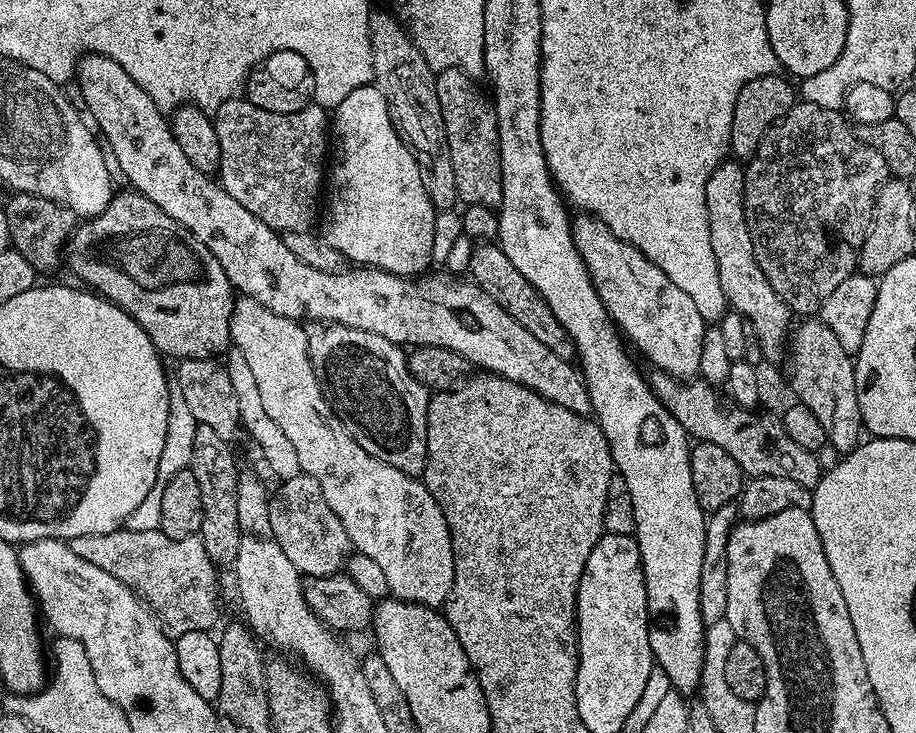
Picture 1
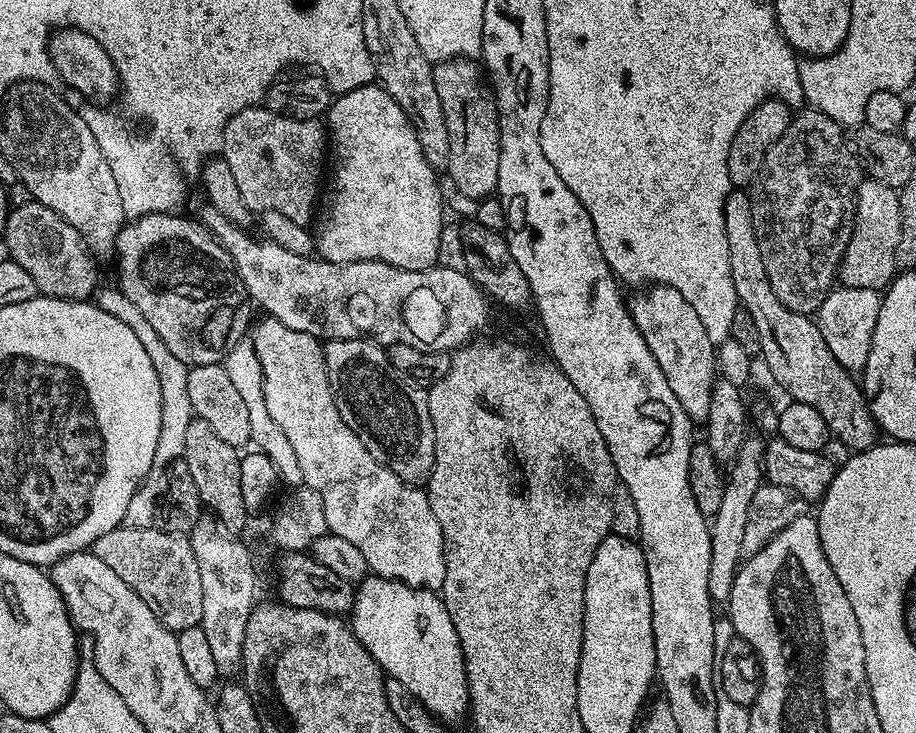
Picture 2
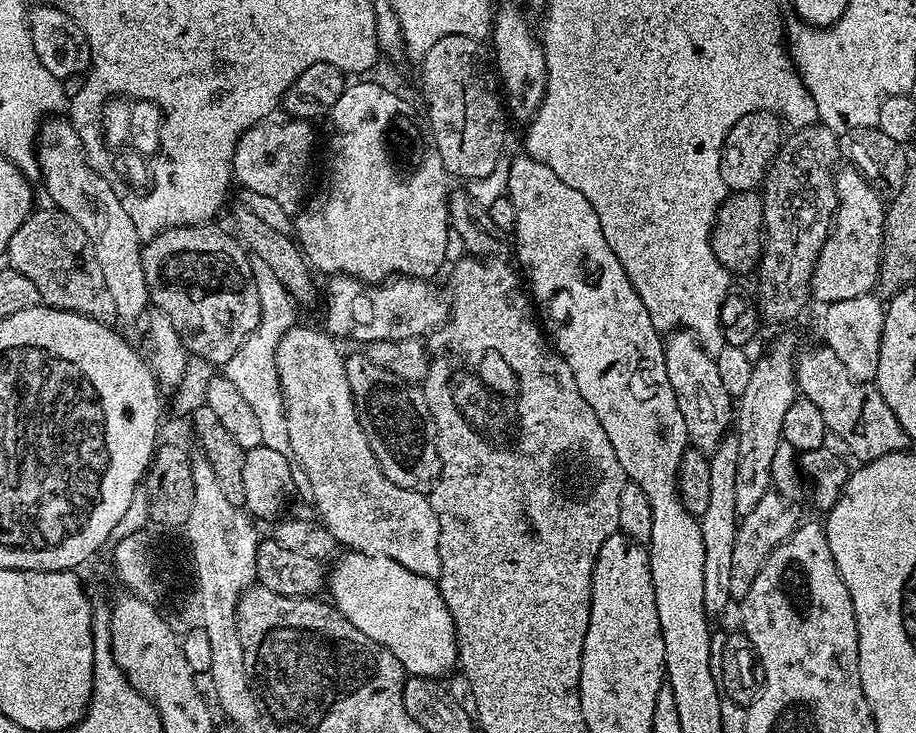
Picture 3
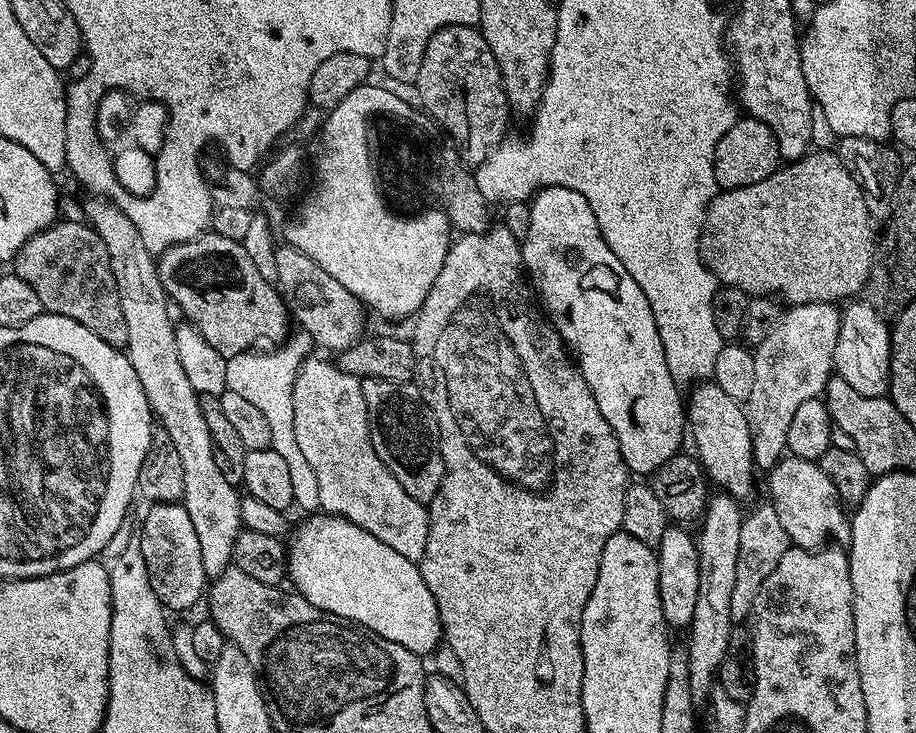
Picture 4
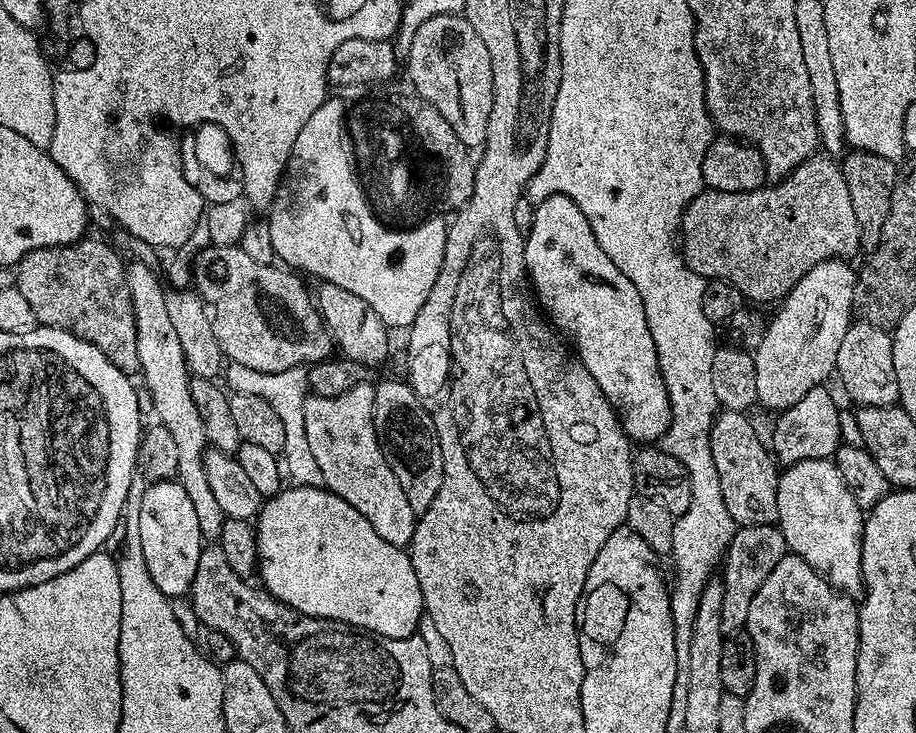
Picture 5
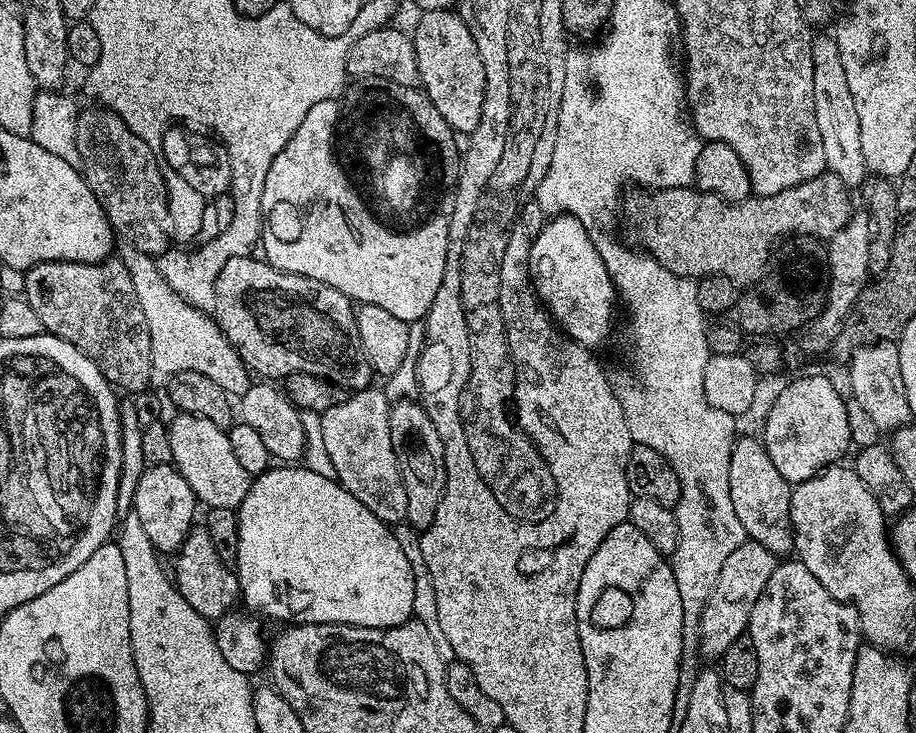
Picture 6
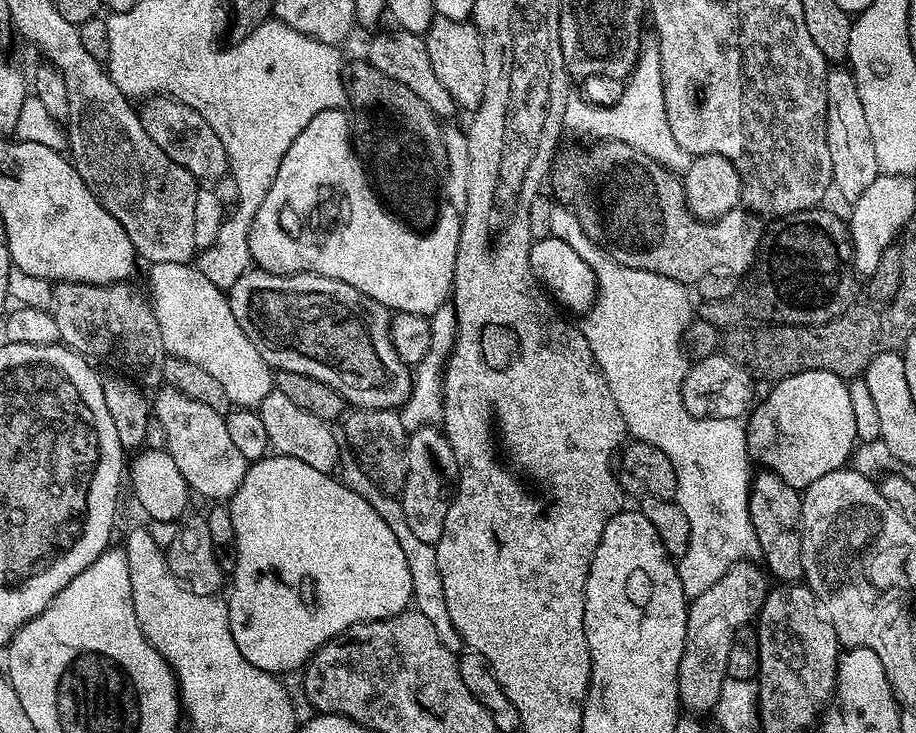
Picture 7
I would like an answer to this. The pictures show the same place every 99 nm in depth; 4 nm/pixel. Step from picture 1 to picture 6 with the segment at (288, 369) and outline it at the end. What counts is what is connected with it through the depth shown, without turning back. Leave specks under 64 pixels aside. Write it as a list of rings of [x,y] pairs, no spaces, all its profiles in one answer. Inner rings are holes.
[[[376,386],[353,391],[338,406],[326,410],[319,417],[318,440],[324,444],[326,454],[330,454],[330,462],[336,471],[335,479],[340,481],[340,485],[354,494],[354,498],[358,498],[358,502],[370,509],[383,524],[396,526],[396,523],[406,521],[406,486],[402,482],[396,447],[390,432],[389,407],[390,400]]]

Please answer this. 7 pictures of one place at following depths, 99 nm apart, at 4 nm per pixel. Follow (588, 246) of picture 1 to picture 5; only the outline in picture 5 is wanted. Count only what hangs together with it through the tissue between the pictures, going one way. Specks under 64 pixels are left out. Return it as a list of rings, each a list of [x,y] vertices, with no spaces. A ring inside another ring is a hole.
[[[721,411],[712,422],[710,430],[710,454],[714,454],[714,466],[718,470],[718,482],[722,485],[722,502],[730,510],[730,518],[741,528],[776,524],[778,514],[778,482],[780,472],[769,445],[760,441],[756,428],[747,420],[744,412]]]

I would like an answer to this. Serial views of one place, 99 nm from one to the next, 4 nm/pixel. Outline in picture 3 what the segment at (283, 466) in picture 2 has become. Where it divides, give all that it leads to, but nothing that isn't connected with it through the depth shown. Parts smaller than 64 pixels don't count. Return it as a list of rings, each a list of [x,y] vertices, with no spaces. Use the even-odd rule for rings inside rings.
[[[249,255],[250,270],[254,286],[258,286],[258,302],[260,303],[260,321],[258,326],[244,339],[242,346],[234,350],[228,364],[223,365],[222,372],[234,382],[234,387],[246,398],[247,404],[254,410],[258,417],[258,427],[262,429],[262,444],[270,447],[284,458],[290,460],[290,475],[293,479],[295,495],[301,496],[305,502],[311,501],[312,491],[310,490],[310,478],[306,478],[306,470],[293,458],[292,447],[290,446],[290,430],[286,430],[286,414],[284,413],[284,399],[280,389],[278,378],[278,366],[276,365],[276,347],[278,342],[292,328],[297,327],[296,311],[298,305],[289,292],[274,278],[270,266],[262,262],[262,258]]]

